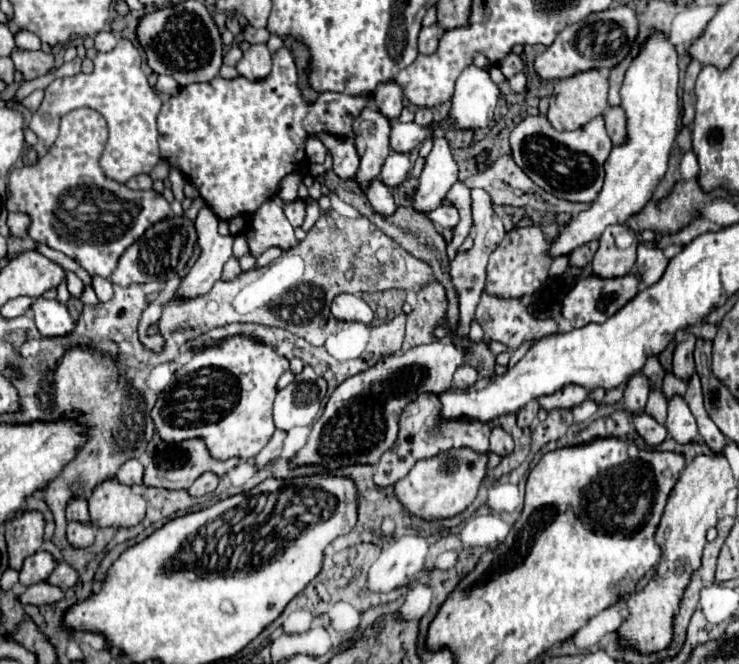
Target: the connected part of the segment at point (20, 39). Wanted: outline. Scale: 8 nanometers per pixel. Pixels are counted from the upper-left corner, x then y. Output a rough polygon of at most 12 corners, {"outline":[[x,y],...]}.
{"outline":[[19,32],[15,44],[23,50],[39,50],[39,38],[31,32]]}

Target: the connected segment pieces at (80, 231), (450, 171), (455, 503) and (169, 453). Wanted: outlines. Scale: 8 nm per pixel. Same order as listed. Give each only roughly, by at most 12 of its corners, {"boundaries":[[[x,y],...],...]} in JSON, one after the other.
{"boundaries":[[[63,116],[37,164],[9,174],[29,236],[109,278],[171,214],[105,178],[107,122]],[[435,138],[413,210],[439,208],[457,182],[445,138]],[[487,454],[419,460],[393,488],[413,516],[441,520],[475,500]],[[203,440],[159,444],[145,486],[187,490],[203,472],[241,462],[213,460]]]}

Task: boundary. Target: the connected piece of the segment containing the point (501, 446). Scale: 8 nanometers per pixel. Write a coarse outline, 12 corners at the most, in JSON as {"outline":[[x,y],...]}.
{"outline":[[493,426],[489,450],[505,458],[513,452],[513,438]]}

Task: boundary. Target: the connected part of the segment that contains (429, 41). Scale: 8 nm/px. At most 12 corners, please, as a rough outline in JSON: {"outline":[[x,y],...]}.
{"outline":[[437,24],[419,34],[419,54],[437,50],[443,28]]}

